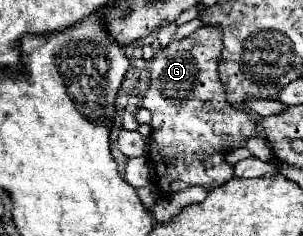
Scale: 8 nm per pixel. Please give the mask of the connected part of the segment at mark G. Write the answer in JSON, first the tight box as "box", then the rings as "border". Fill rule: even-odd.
{"box":[141,26,259,194],"border":[[[205,26],[179,42],[161,48],[151,62],[151,84],[141,106],[151,112],[149,160],[155,170],[155,186],[163,194],[175,194],[191,186],[215,190],[233,178],[233,164],[225,158],[249,138],[259,136],[257,124],[245,110],[235,110],[225,100],[217,62],[221,54],[221,30]]]}

